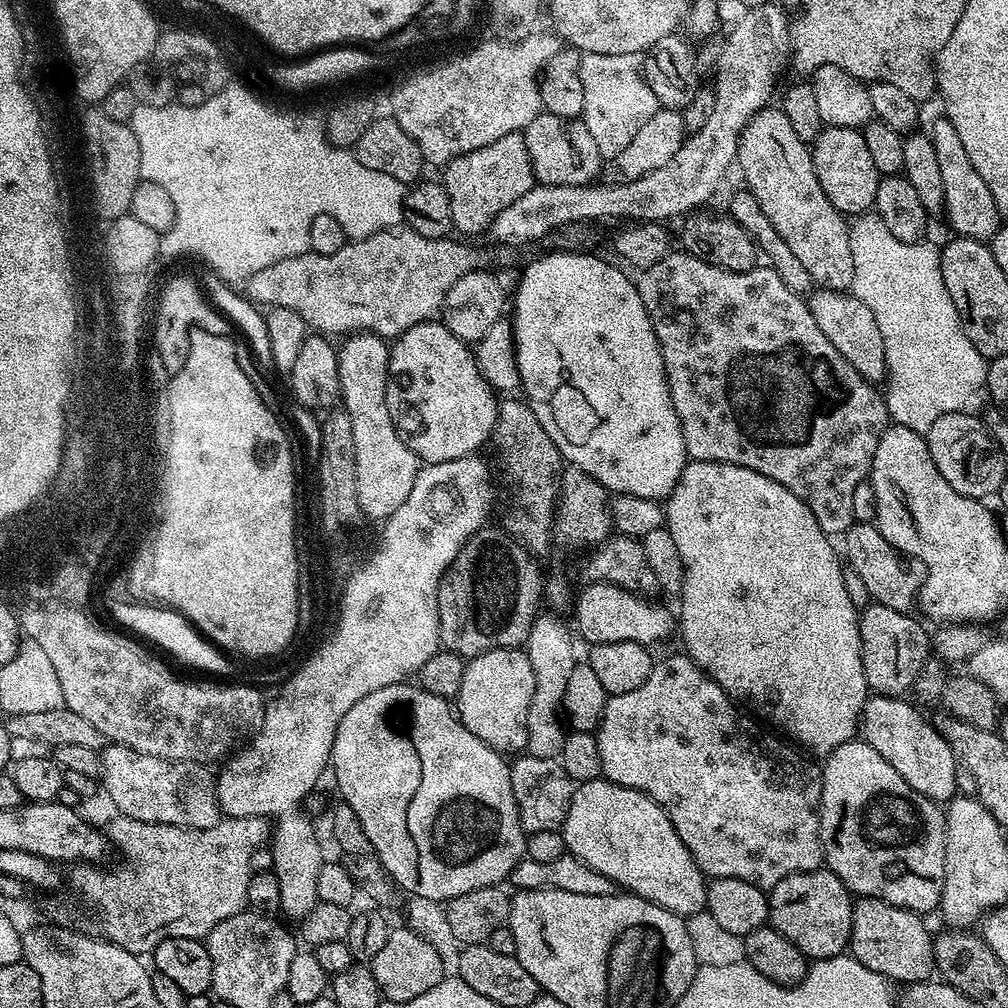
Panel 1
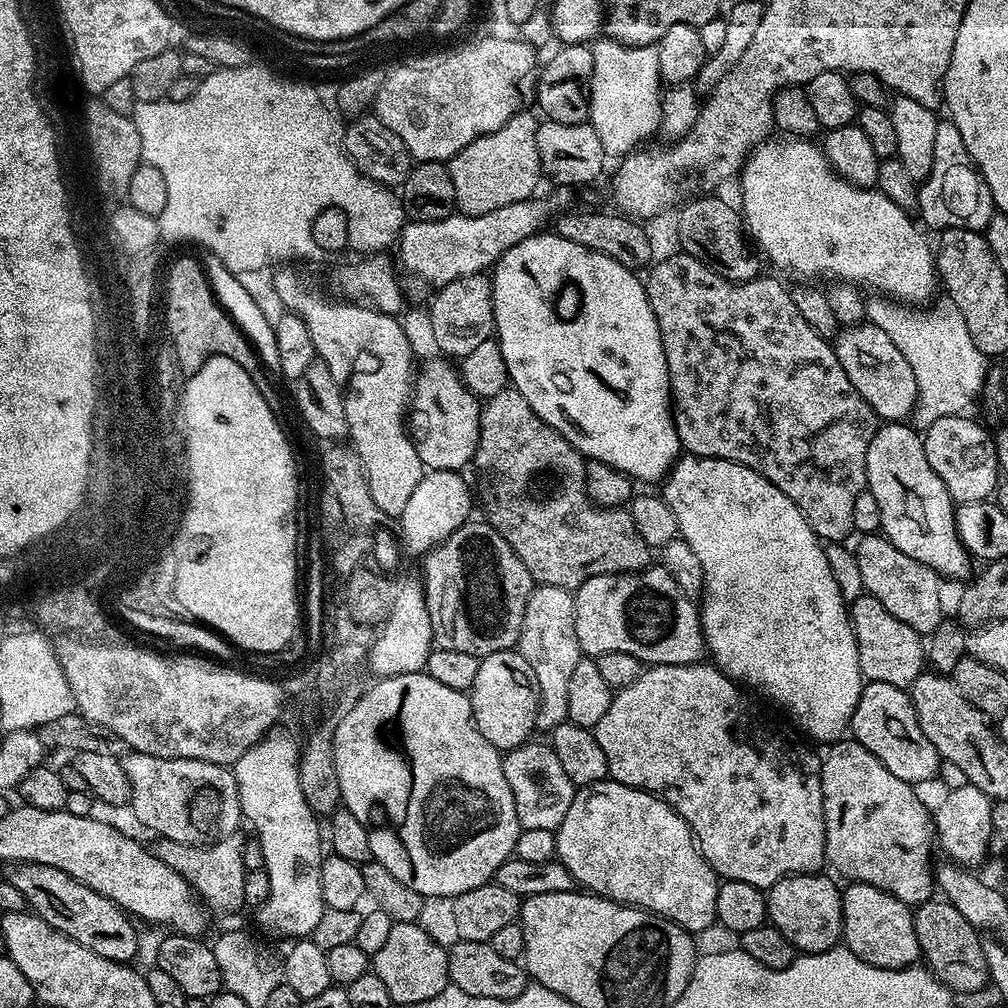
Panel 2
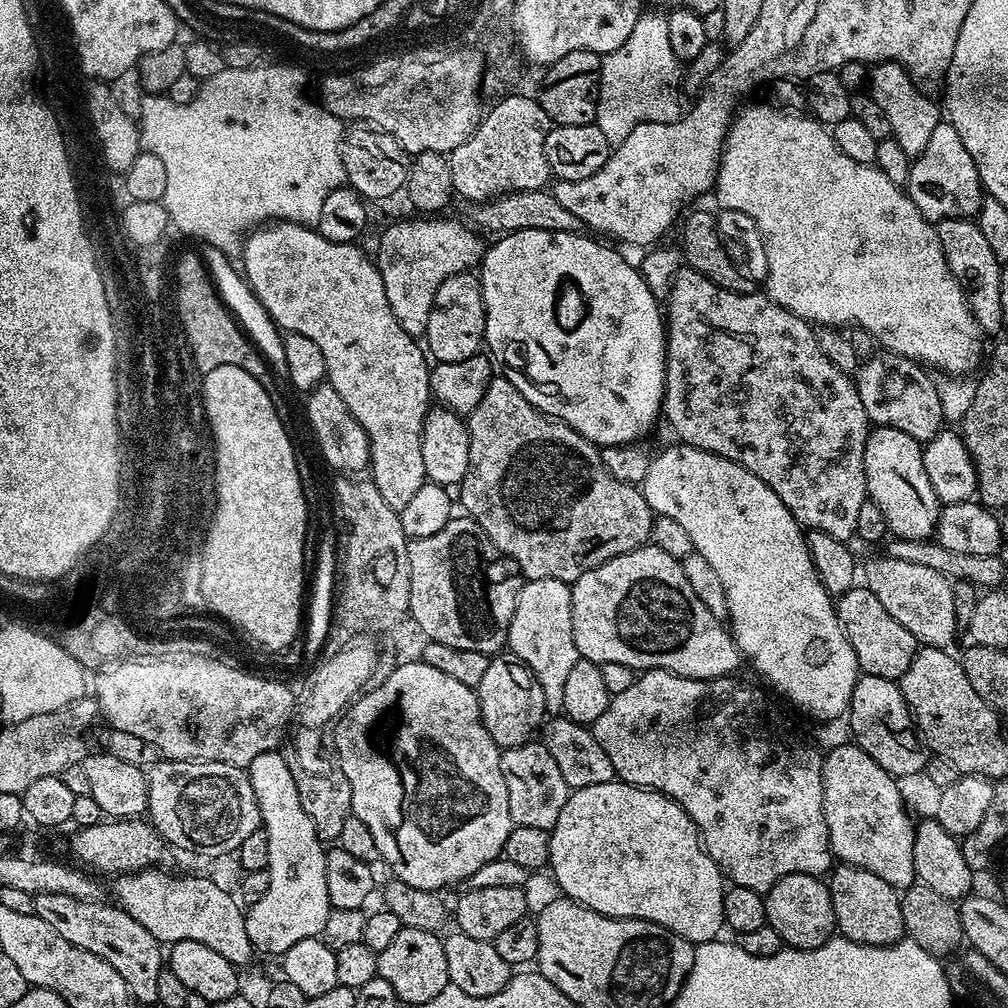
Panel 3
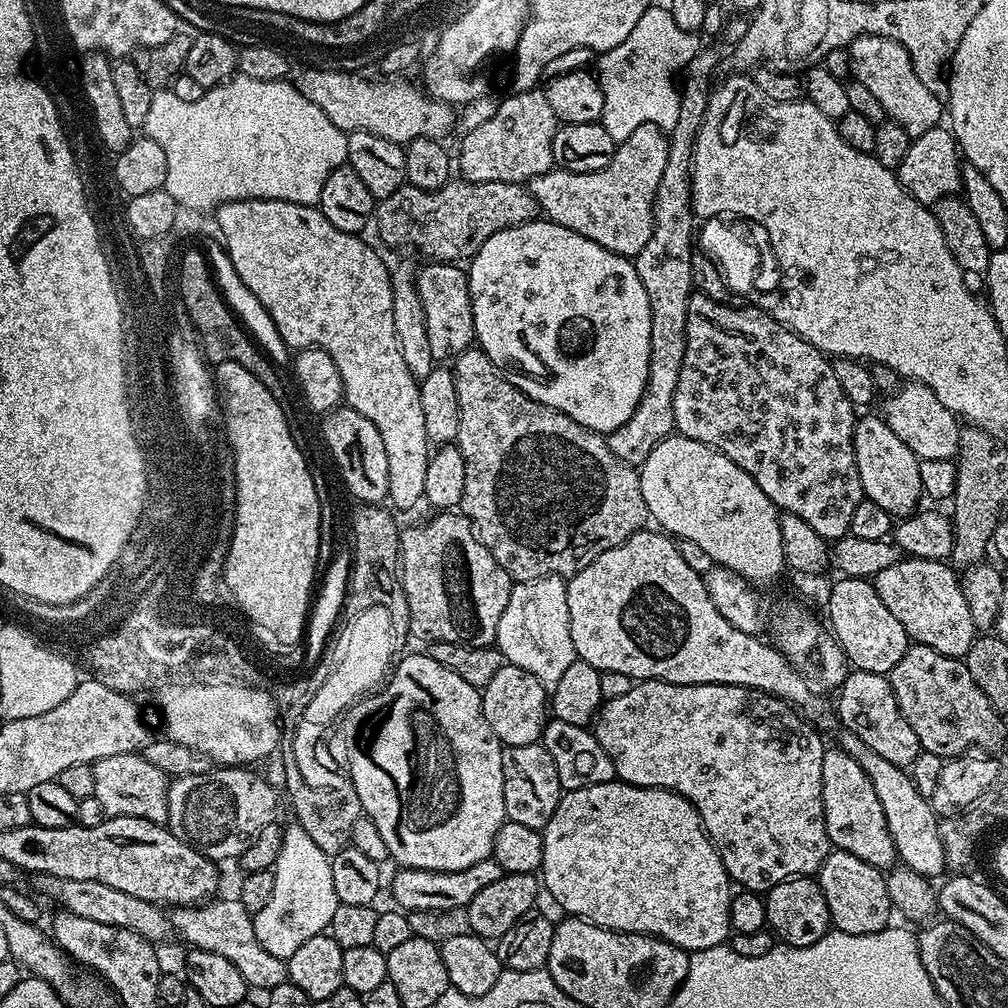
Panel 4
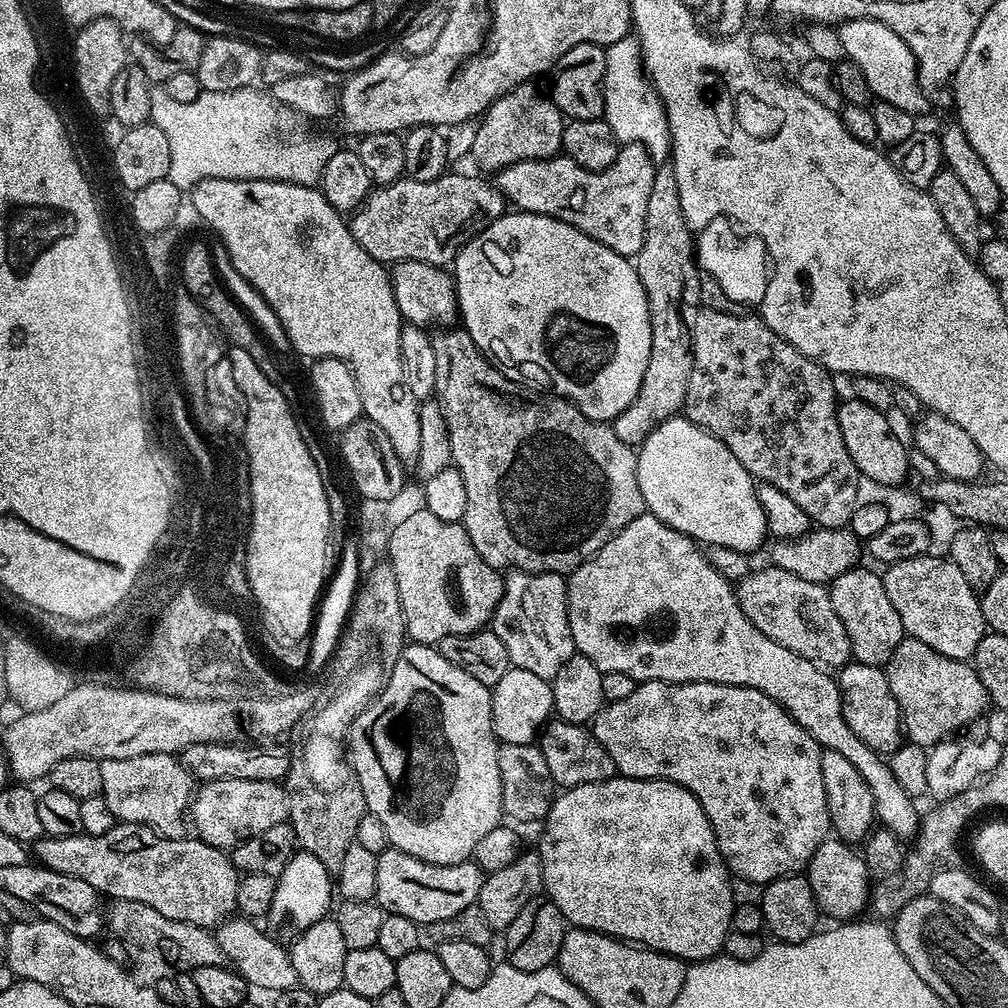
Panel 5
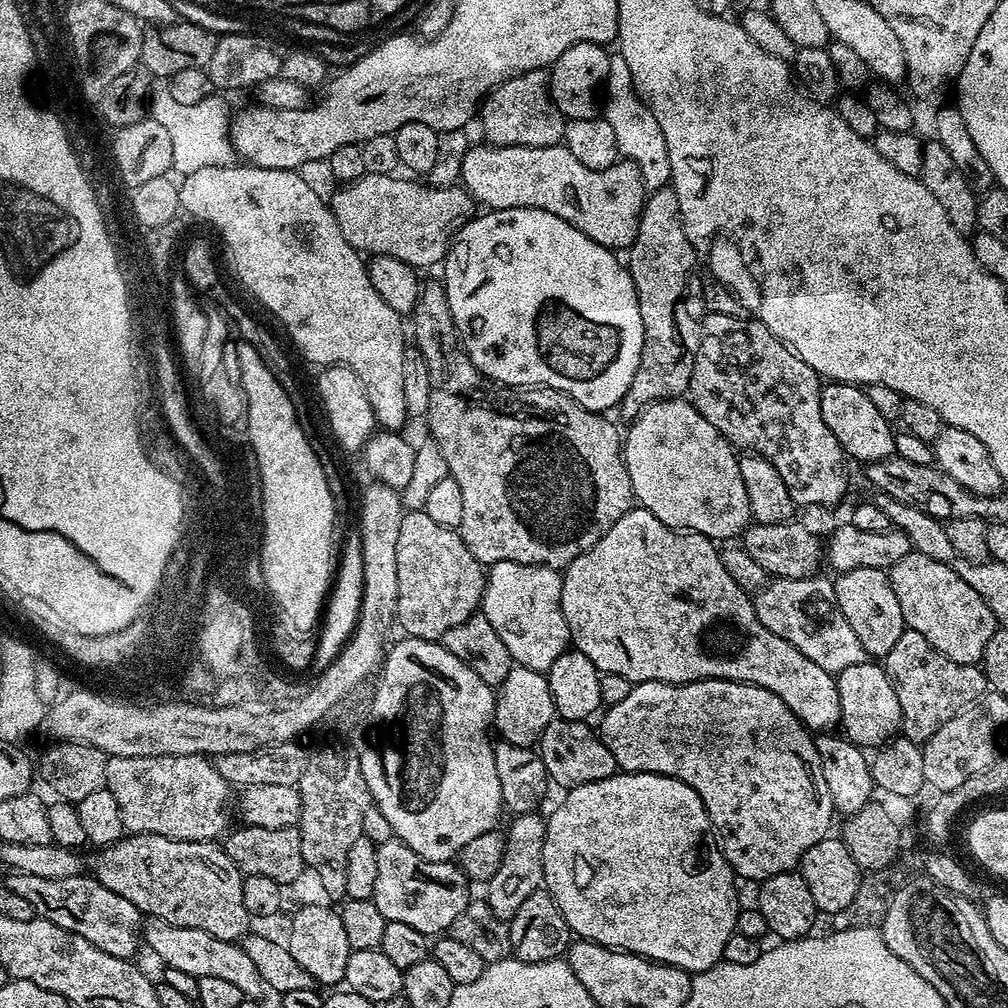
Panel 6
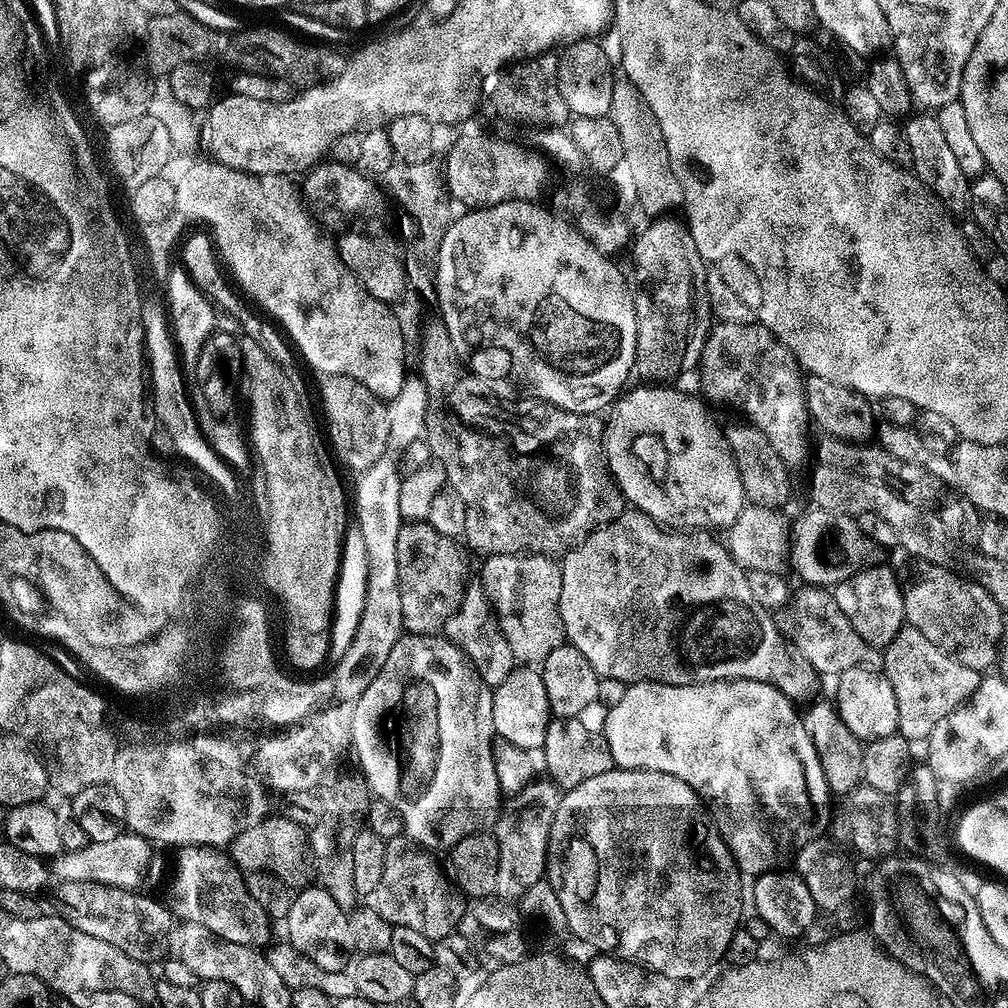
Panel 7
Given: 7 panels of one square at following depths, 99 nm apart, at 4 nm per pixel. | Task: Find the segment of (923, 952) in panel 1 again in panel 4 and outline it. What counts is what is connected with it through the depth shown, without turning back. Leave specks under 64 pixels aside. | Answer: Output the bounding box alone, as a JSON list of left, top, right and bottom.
[818,850,894,934]

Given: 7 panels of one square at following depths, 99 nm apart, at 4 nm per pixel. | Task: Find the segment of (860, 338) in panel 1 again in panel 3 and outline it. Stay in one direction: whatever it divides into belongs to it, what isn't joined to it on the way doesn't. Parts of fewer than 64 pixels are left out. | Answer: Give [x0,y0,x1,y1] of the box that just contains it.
[854,350,945,442]

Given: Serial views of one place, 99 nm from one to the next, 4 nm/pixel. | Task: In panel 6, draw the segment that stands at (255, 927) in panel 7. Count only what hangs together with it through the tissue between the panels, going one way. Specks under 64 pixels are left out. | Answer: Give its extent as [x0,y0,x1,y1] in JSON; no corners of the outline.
[94,832,250,942]

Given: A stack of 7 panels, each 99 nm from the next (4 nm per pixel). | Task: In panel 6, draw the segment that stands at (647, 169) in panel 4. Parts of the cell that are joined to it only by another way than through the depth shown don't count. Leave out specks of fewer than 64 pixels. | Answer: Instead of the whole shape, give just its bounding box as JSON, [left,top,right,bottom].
[459,143,646,248]

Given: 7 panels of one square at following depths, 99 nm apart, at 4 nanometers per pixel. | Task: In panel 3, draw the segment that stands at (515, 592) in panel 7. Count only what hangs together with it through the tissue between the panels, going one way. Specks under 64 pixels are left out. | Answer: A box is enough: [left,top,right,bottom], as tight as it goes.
[507,578,581,714]

